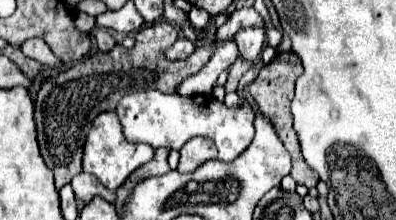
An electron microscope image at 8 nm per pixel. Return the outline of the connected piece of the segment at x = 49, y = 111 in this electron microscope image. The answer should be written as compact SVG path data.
M156 21L150 27L142 27L136 33L134 49L116 45L106 53L98 53L82 59L72 69L60 73L54 79L44 81L34 105L34 121L38 131L38 143L46 165L54 171L56 187L62 189L82 171L82 147L86 131L100 111L114 111L122 95L130 91L158 89L162 93L176 93L176 87L190 75L196 75L212 57L214 43L198 47L184 61L168 61L164 57L166 47L176 41L176 29L168 21Z

